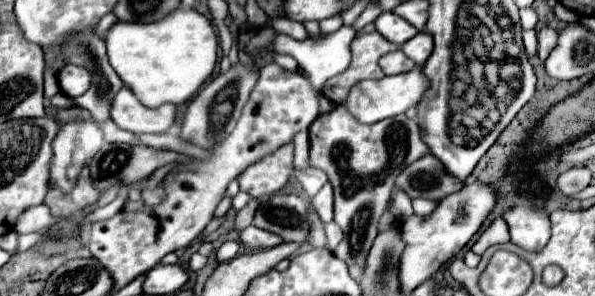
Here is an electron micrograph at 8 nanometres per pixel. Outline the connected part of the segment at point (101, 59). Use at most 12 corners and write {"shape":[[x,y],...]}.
{"shape":[[93,27],[71,31],[45,49],[45,79],[63,61],[91,73],[81,107],[95,121],[123,81],[111,69],[105,41]]}

